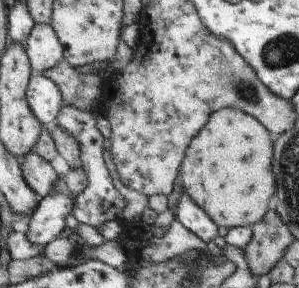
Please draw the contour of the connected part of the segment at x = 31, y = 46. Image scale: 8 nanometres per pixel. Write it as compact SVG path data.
M35 23L25 47L36 74L42 74L65 58L64 45L54 27L48 23Z

